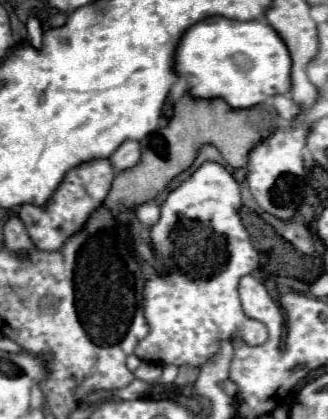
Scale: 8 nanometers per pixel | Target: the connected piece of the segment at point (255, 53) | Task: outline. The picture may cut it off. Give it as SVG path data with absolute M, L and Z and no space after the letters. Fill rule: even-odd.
M224 17L204 19L180 37L174 51L174 71L186 81L188 95L194 99L224 99L234 109L262 103L266 97L290 91L292 59L266 21L232 21ZM242 61L244 65L236 65Z

